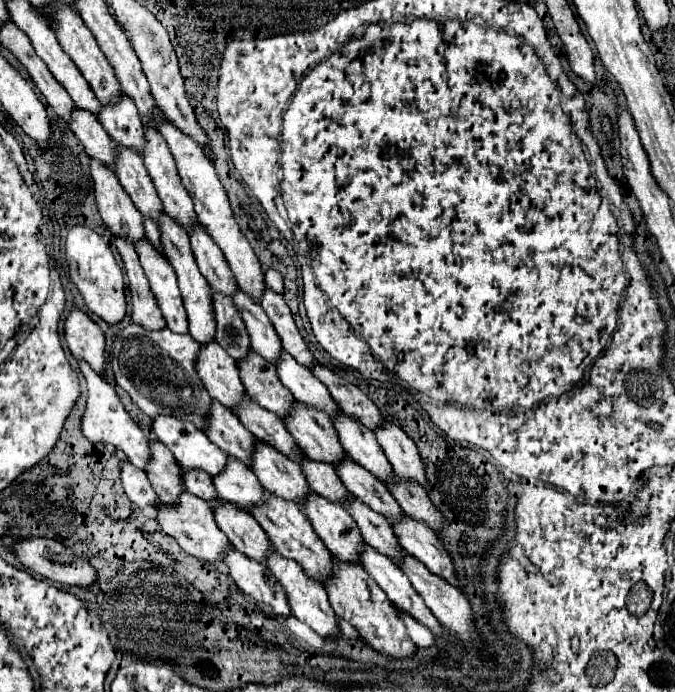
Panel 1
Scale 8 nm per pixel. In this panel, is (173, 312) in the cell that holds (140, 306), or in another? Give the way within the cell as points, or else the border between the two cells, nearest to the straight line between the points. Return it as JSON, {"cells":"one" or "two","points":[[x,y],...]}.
{"cells":"two","points":[[141,267],[144,269],[146,278],[149,280],[153,290],[154,298],[157,300],[159,309],[161,309],[163,317],[167,322],[166,328]]}

